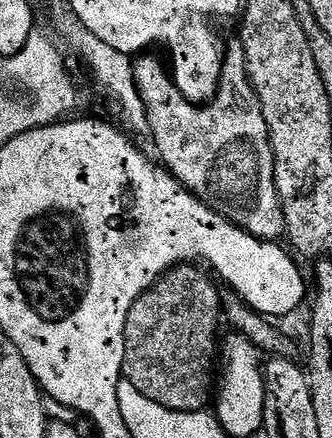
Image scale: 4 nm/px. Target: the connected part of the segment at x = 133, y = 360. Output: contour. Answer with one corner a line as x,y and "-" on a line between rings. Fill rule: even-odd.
184,263
170,269
168,273
164,273
150,289
144,291
142,295
135,300
133,307
129,307
129,315
125,319
125,327
123,328
125,359
123,360
122,380
133,383
133,387
137,387
137,391
141,395
145,395
145,399
153,399
153,403
157,403
161,407
172,409
173,411
181,411
182,413
202,413
212,404
213,381
211,385
211,368
215,365
215,357
217,361
217,341
215,345
215,336
219,333
219,321
221,325
221,292
219,293
218,287
220,288
202,268
196,267
191,263

